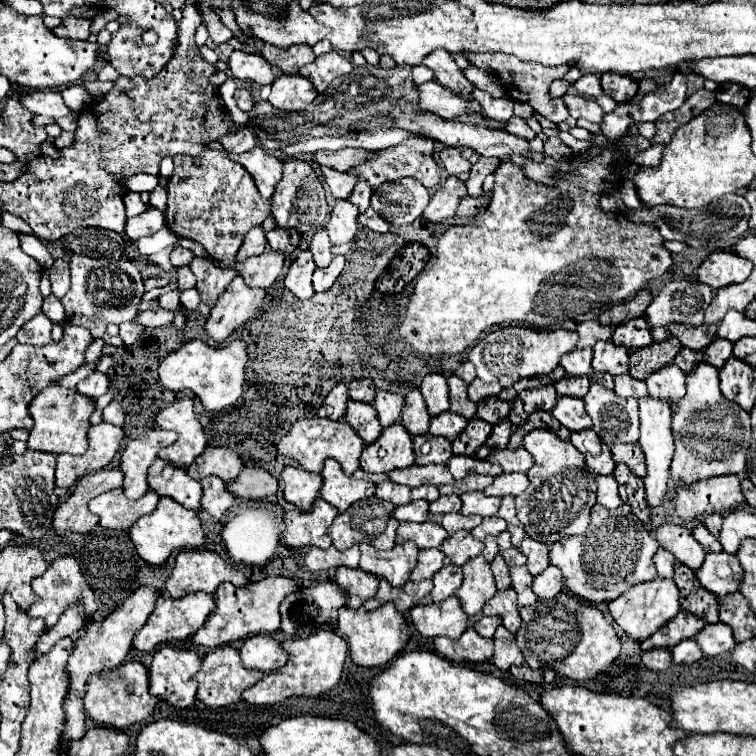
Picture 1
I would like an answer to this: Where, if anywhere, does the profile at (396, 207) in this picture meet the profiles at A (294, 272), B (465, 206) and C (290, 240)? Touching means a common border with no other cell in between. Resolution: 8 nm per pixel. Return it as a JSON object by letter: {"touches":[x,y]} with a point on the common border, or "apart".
{"A":"apart","B":"apart","C":"apart"}

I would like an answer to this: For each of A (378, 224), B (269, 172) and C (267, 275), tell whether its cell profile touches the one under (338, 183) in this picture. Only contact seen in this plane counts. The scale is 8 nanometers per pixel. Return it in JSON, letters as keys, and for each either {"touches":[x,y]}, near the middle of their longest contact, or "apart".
{"A":"apart","B":"apart","C":"apart"}

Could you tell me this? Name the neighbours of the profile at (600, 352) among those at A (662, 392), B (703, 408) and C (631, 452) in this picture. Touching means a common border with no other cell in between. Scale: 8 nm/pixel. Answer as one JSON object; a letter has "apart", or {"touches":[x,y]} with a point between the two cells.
{"A":"apart","B":"apart","C":"apart"}

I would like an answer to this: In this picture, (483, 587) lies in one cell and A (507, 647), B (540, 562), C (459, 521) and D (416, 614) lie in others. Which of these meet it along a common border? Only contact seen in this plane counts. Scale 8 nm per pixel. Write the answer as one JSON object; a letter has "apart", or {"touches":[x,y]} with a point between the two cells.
{"A":"apart","B":"apart","C":"apart","D":{"touches":[460,606]}}

